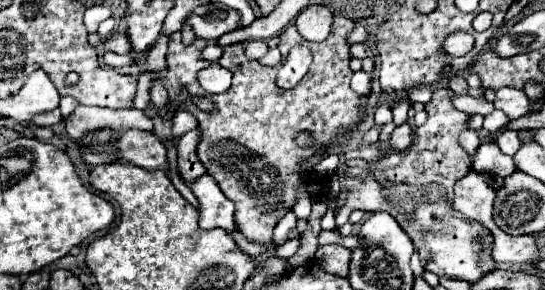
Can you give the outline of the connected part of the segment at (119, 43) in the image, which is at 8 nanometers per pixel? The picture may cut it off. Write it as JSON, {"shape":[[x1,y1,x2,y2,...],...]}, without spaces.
{"shape":[[112,33,112,37,106,39,104,49,114,51,114,53,120,53,120,55,130,55,130,53,132,53,132,49,130,49,130,41,128,41,128,35,122,35,122,33]]}

